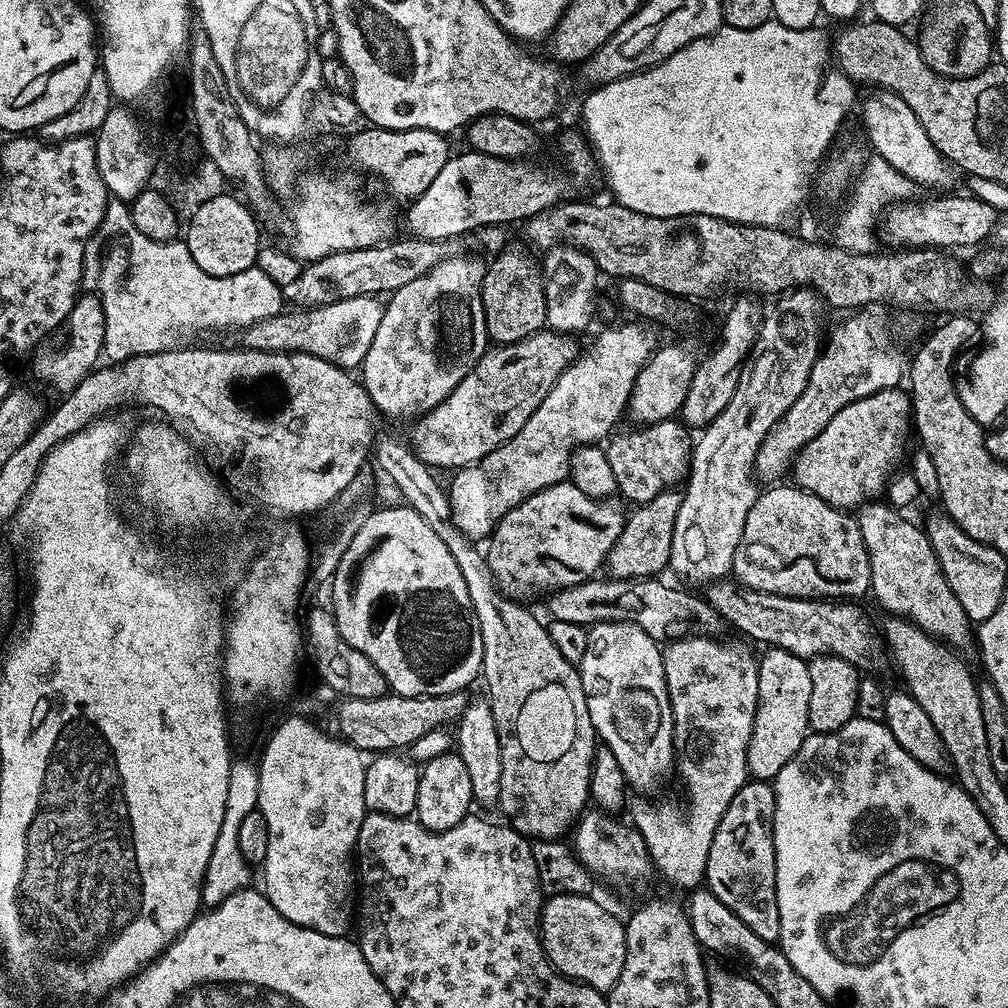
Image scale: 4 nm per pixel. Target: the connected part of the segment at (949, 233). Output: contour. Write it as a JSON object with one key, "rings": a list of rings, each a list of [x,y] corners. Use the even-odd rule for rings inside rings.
{"rings":[[[942,194],[938,200],[920,200],[917,202],[917,204],[914,204],[915,202],[903,202],[894,204],[890,208],[887,209],[886,212],[884,212],[882,217],[882,240],[884,243],[884,240],[891,246],[893,249],[896,250],[907,250],[910,248],[934,248],[937,250],[956,250],[952,248],[968,248],[971,246],[971,244],[980,244],[983,245],[985,241],[984,239],[991,237],[993,235],[993,229],[997,224],[998,221],[998,212],[995,212],[994,209],[991,208],[990,205],[987,204],[984,200],[979,200],[976,196],[944,196],[948,194]]]}

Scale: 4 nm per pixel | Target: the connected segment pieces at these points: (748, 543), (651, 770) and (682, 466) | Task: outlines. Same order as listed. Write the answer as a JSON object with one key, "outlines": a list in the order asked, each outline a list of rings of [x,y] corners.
{"outlines":[[[[776,482],[765,487],[757,495],[750,514],[746,514],[746,524],[742,538],[734,550],[731,575],[737,584],[745,588],[762,590],[779,596],[799,596],[801,598],[852,598],[848,596],[868,596],[872,587],[870,558],[866,542],[862,538],[860,521],[843,508],[835,508],[822,498],[805,492],[788,482]]],[[[608,621],[588,628],[586,654],[578,665],[582,690],[585,691],[586,707],[599,743],[614,750],[614,759],[622,766],[622,774],[629,786],[636,790],[652,788],[667,772],[674,768],[676,751],[672,748],[672,707],[668,697],[668,684],[664,673],[664,654],[661,645],[642,626],[630,622]]],[[[676,418],[632,427],[636,428],[617,431],[607,441],[606,451],[619,495],[624,495],[626,499],[633,500],[633,505],[639,506],[653,500],[659,492],[675,489],[687,477],[694,440],[691,435],[688,437],[689,429]]]]}

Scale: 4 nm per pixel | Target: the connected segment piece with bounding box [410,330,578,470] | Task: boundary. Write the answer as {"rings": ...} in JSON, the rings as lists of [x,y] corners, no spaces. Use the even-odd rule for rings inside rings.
{"rings":[[[541,330],[513,344],[485,350],[452,393],[413,423],[410,447],[417,458],[436,470],[459,470],[514,438],[530,414],[538,410],[562,370],[576,361],[578,347],[572,340],[562,332]]]}

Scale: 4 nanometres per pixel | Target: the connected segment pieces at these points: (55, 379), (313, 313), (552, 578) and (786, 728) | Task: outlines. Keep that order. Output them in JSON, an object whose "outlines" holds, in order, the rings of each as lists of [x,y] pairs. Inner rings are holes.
{"outlines":[[[[84,294],[76,301],[76,305],[70,310],[66,321],[66,329],[68,328],[68,337],[64,340],[61,348],[48,348],[45,352],[37,351],[31,357],[32,372],[44,384],[49,384],[54,391],[59,394],[67,394],[72,392],[81,382],[83,382],[90,373],[101,363],[102,353],[104,351],[104,311],[100,305],[100,299],[94,294]]],[[[359,296],[322,304],[319,308],[288,311],[243,329],[243,347],[263,352],[309,352],[339,368],[356,370],[363,365],[370,342],[374,342],[374,330],[382,322],[384,304],[380,296]]],[[[570,482],[538,490],[533,496],[525,498],[496,523],[487,541],[487,565],[496,587],[505,596],[524,602],[527,601],[527,596],[532,596],[535,592],[547,593],[549,590],[574,586],[584,580],[593,579],[599,573],[596,571],[605,567],[610,550],[618,542],[618,534],[622,534],[624,529],[626,512],[616,502],[612,498],[597,499],[595,496],[582,494],[582,490],[578,490],[578,486]]],[[[768,648],[765,656],[759,657],[758,663],[758,706],[754,714],[754,730],[748,743],[748,775],[753,781],[773,781],[778,770],[798,754],[802,742],[810,734],[808,715],[810,714],[810,670],[808,660],[795,656],[781,648]]]]}

